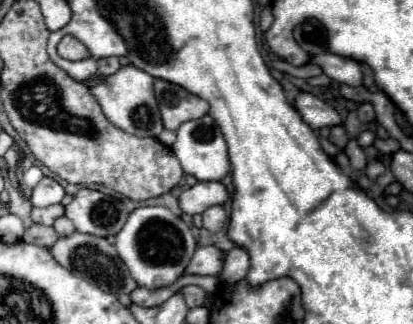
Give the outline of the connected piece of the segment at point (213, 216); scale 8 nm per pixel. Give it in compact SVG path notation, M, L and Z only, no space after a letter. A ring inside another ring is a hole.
M213 205L213 207L209 207L209 209L205 209L203 213L201 213L201 217L203 217L203 227L207 229L207 231L221 231L223 229L223 225L225 225L225 221L227 221L227 215L225 215L225 209L221 207L221 205Z

